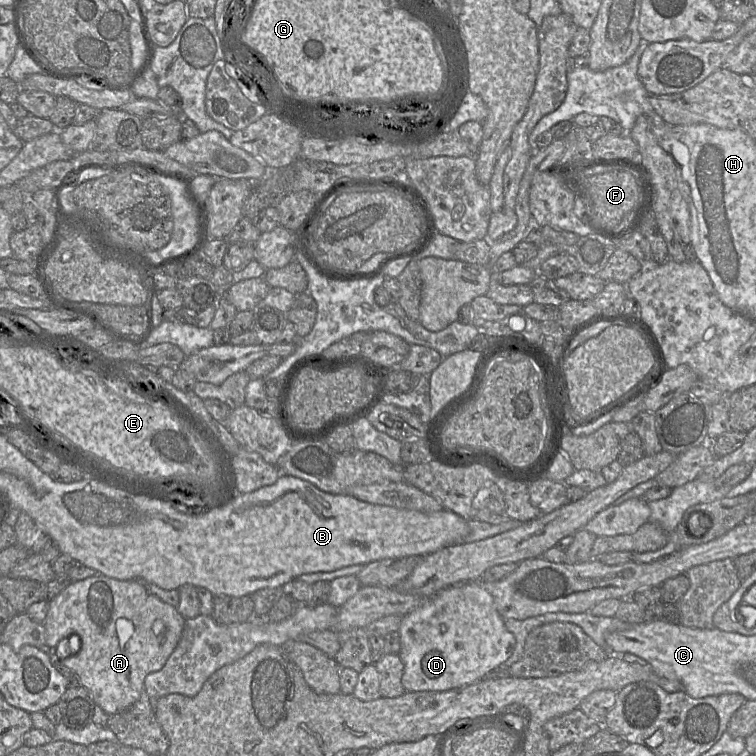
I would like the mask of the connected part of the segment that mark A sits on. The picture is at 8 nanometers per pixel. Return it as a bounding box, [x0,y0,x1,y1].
[43,574,186,716]

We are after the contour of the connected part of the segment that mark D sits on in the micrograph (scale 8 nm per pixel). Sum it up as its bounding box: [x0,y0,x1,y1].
[399,581,516,692]

